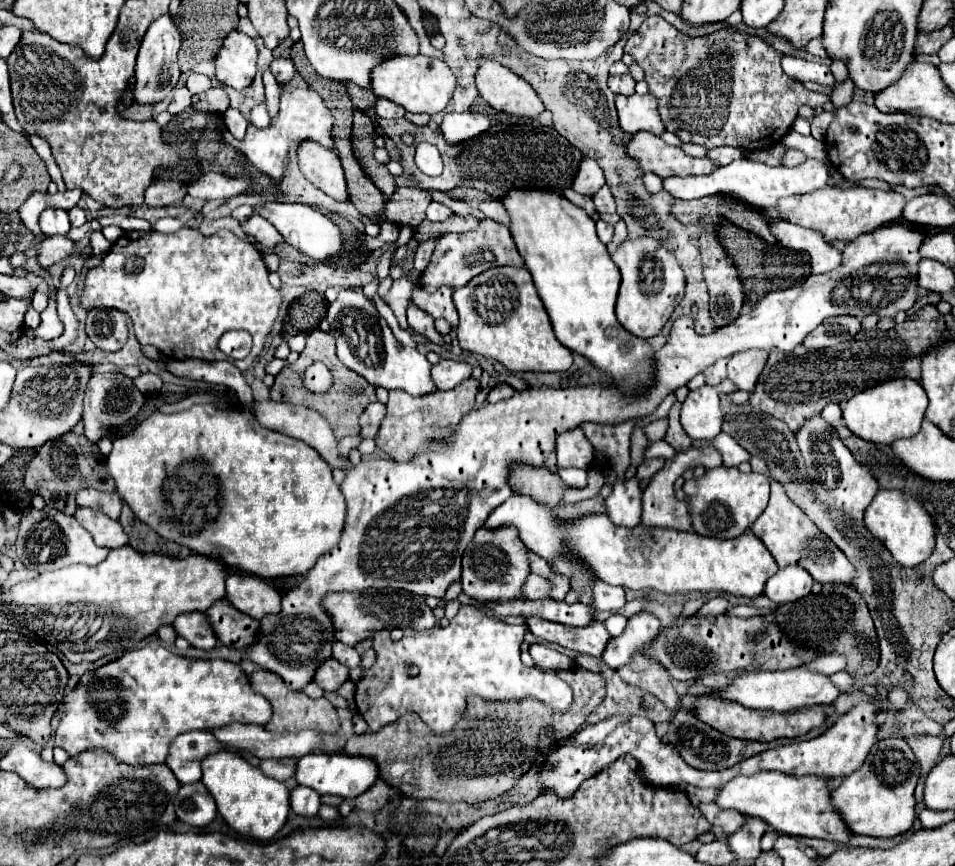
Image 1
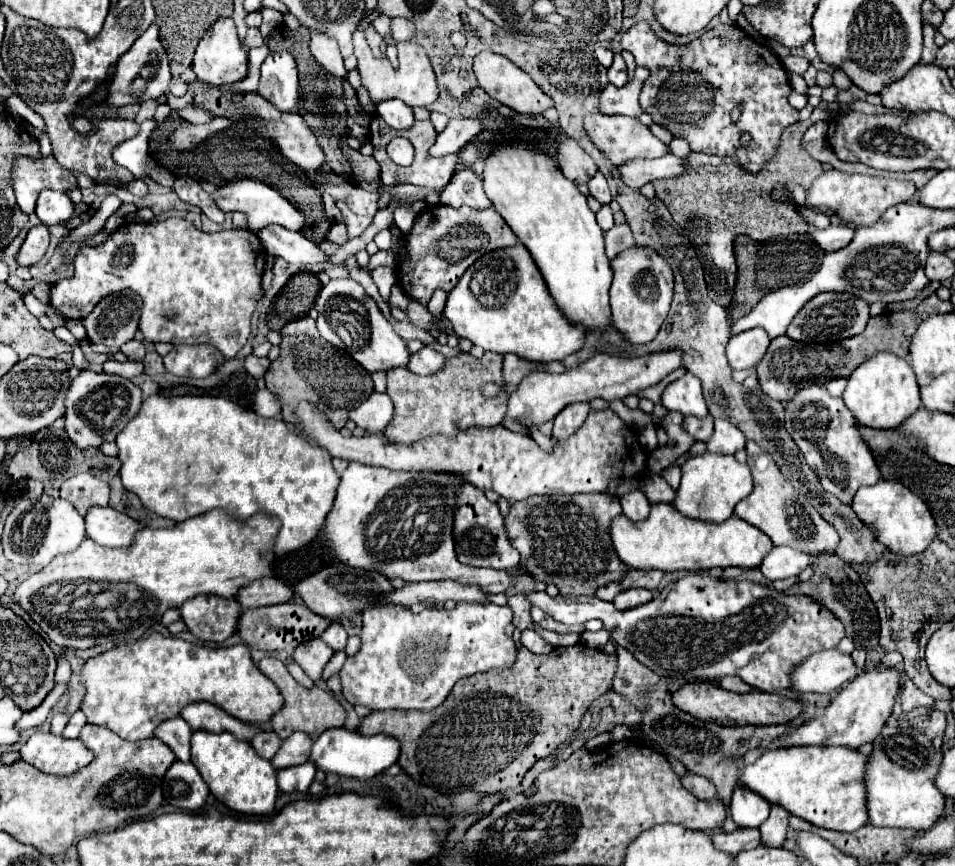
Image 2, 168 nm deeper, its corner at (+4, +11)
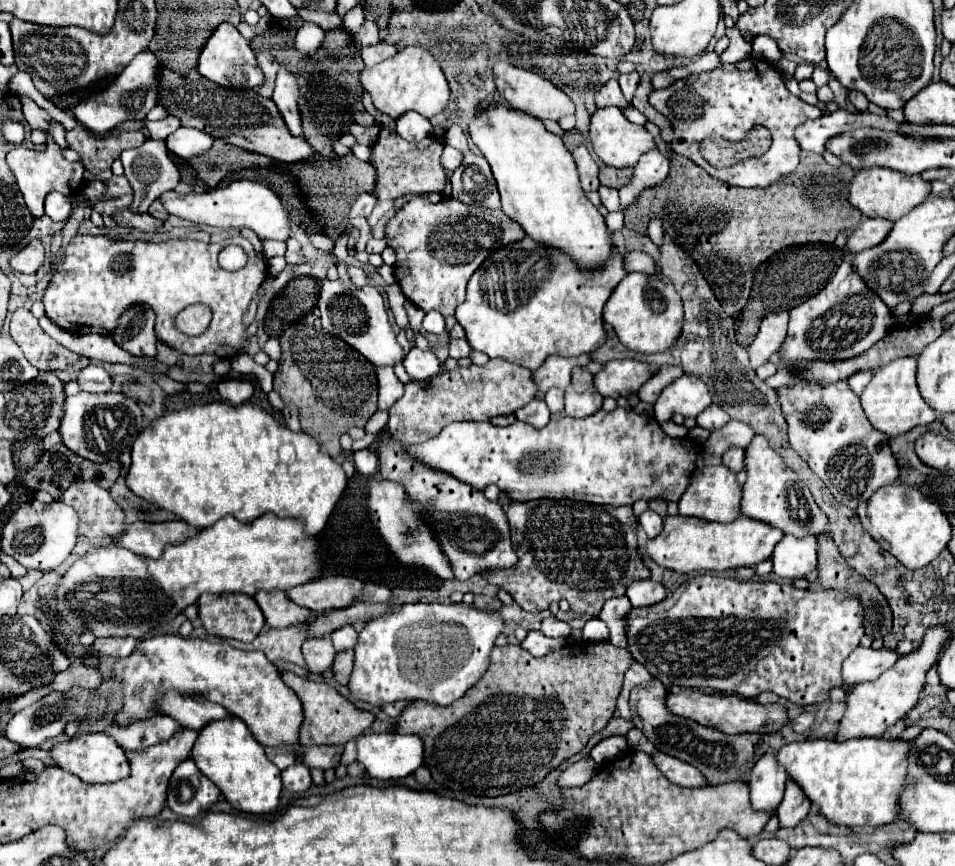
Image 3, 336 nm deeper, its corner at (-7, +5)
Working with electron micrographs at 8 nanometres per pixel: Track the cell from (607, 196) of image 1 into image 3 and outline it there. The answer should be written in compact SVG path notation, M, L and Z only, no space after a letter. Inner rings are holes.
M601 186L601 188L599 188L599 194L601 194L601 202L603 202L603 206L605 206L609 212L613 212L613 210L619 208L619 194L617 194L615 188Z

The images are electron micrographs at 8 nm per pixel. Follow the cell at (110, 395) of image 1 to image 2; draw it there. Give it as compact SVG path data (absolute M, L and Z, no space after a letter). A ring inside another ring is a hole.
M86 370L80 372L66 392L66 434L80 448L100 448L104 442L114 442L122 428L138 414L142 404L142 390L128 378L112 376L106 372Z

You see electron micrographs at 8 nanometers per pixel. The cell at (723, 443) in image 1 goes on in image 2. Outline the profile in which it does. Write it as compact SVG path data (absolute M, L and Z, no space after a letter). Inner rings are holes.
M722 418L716 420L712 438L706 440L708 452L718 452L718 454L736 454L738 450L744 450L744 444L746 444L744 434L734 424Z

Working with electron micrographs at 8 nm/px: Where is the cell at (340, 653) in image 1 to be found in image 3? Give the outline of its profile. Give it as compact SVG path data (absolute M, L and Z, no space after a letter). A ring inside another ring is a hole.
M345 626L345 630L337 630L335 634L331 634L331 640L333 640L335 650L343 652L357 644L357 632L353 630L353 626Z

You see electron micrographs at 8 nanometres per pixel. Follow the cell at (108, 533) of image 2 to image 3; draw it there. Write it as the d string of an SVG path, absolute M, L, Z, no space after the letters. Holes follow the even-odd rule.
M181 520L161 522L161 524L135 522L135 524L129 524L115 538L115 544L123 546L139 556L145 556L145 558L159 558L165 544L179 542L197 532L199 532L199 528L193 528Z

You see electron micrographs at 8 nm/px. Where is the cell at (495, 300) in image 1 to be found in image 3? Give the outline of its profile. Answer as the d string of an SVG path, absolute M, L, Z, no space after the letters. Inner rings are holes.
M525 236L521 242L499 248L479 266L467 284L467 300L455 310L455 318L467 332L473 350L537 370L551 354L581 356L605 344L603 306L625 274L619 252L611 254L599 274L579 274L563 252L535 244L533 238Z

